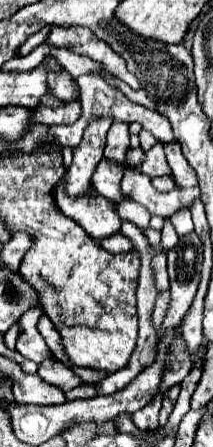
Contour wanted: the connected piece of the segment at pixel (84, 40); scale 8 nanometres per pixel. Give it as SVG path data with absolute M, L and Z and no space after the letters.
M53 26L47 40L49 46L55 48L67 48L73 50L81 56L93 58L95 62L101 62L105 70L113 72L115 76L119 76L121 80L125 80L129 84L129 72L125 68L125 62L121 56L115 54L115 50L107 44L101 42L89 28L83 26Z

